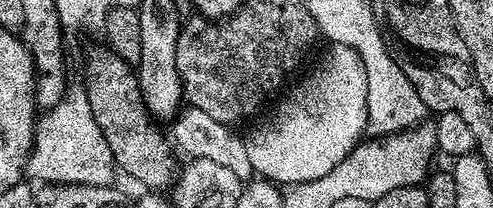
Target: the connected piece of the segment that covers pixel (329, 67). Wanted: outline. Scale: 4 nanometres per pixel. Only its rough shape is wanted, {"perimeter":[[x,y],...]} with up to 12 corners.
{"perimeter":[[334,43],[244,136],[262,180],[315,181],[362,142],[367,72]]}

